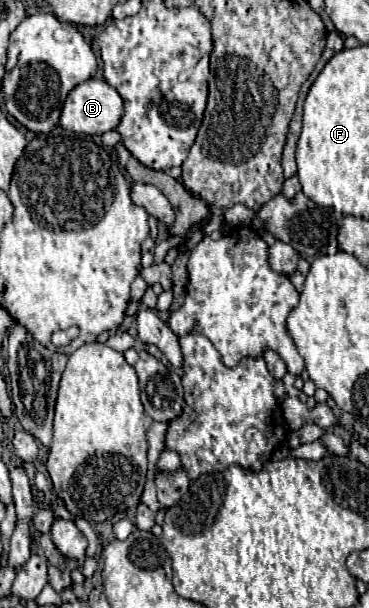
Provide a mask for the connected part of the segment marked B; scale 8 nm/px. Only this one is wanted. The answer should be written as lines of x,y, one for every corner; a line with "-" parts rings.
89,78
87,82
75,86
67,96
67,102
61,110
61,126
77,134
93,136
93,134
105,134
109,130
115,130
121,116
123,116
123,98
119,96
119,92
113,86
109,86
105,80

